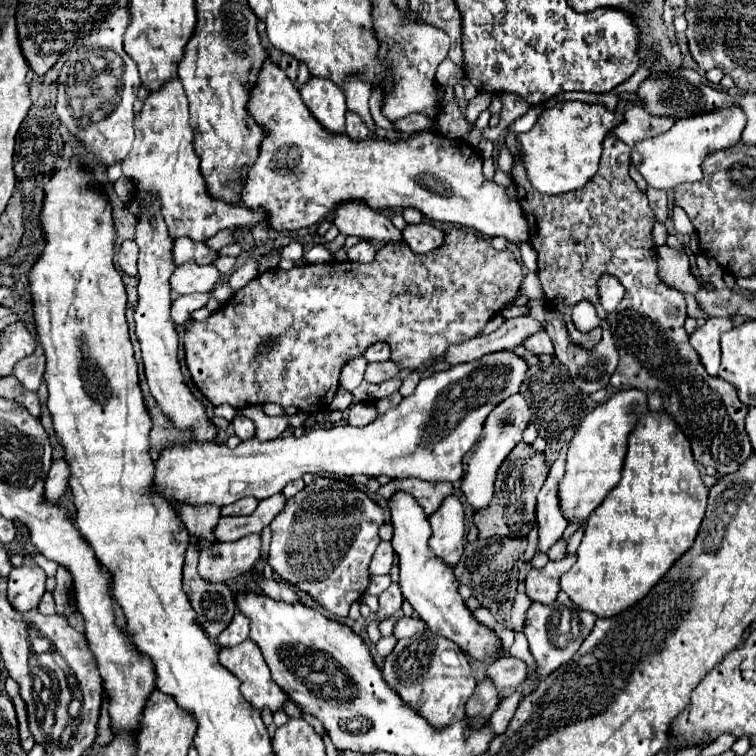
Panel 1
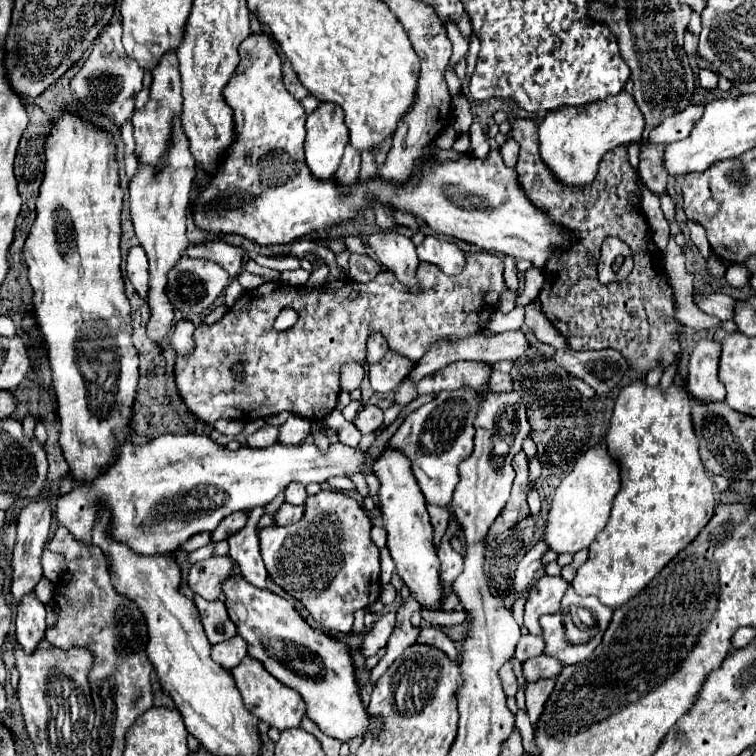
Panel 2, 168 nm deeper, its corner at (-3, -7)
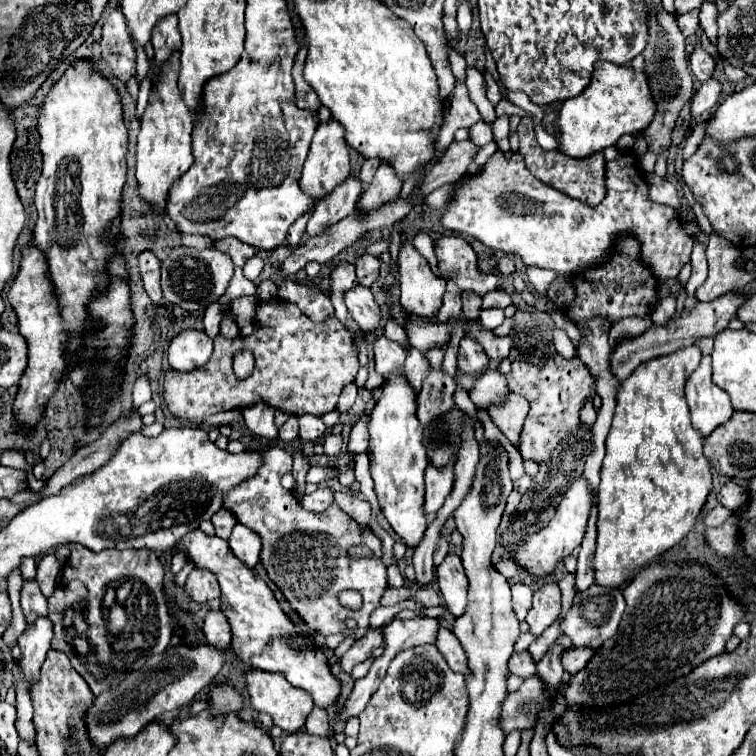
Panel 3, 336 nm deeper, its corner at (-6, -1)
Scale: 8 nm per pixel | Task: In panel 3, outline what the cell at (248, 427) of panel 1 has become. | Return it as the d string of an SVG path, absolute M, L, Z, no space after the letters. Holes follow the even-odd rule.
M290 417L282 427L280 427L280 441L292 441L298 437L298 417Z

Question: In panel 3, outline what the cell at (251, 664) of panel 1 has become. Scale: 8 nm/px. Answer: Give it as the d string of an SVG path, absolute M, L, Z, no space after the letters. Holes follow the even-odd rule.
M254 669L252 673L248 673L246 689L248 689L248 695L250 695L252 709L268 713L272 717L274 725L278 725L284 733L296 733L296 731L304 729L304 721L314 707L314 701L310 697L310 693L290 685L280 673L264 673L260 669L258 671Z

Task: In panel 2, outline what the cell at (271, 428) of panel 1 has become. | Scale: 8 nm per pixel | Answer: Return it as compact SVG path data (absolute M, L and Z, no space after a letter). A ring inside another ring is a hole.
M291 415L281 427L279 427L279 443L283 445L299 445L309 437L309 419L303 419L299 415Z

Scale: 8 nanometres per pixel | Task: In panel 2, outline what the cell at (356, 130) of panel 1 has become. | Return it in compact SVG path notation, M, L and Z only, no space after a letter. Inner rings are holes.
M347 145L345 147L345 155L341 159L341 165L339 165L335 177L343 185L351 185L357 179L357 175L359 175L359 163L361 163L361 153L353 145Z

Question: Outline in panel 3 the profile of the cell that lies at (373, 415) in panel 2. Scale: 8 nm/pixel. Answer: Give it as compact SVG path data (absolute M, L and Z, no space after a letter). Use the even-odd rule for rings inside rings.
M362 417L362 419L352 427L352 431L350 431L350 441L348 441L346 451L356 457L356 455L364 453L366 449L368 449L368 419Z

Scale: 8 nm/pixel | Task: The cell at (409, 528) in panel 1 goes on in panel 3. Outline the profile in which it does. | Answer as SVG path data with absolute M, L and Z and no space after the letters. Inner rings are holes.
M400 371L396 377L386 379L382 395L368 415L368 457L374 491L384 517L408 547L416 547L422 541L428 525L424 515L424 469L428 467L428 455L424 449L424 429L416 417L416 407L416 391Z

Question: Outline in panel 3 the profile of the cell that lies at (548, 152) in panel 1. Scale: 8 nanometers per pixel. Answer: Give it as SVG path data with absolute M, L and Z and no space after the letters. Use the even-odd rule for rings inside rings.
M598 61L592 85L588 85L580 97L562 103L556 121L556 127L562 133L560 151L574 159L584 159L604 147L616 145L618 137L624 133L644 131L654 115L656 101L652 101L644 71L634 71L630 65L608 65L608 61Z

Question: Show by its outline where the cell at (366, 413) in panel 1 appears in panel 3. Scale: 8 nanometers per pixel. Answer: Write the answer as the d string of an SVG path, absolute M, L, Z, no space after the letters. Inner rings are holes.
M338 433L326 435L326 439L324 439L324 455L336 457L342 449L344 449L344 441L342 441L342 437Z

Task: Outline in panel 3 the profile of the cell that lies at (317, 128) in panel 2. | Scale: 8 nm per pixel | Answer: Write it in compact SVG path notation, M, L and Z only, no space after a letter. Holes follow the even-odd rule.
M330 119L330 123L318 125L316 129L316 135L312 139L310 153L308 153L308 159L304 163L304 171L300 177L300 187L314 201L320 201L328 193L332 193L348 175L350 175L350 157L348 157L348 145L344 141L344 129L340 127L340 123Z

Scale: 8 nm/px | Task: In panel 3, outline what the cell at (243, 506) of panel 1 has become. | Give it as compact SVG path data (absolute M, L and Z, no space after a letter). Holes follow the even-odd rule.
M220 509L220 513L216 513L216 517L212 517L212 525L214 525L214 529L216 529L216 535L226 541L226 539L230 537L232 527L236 525L236 517L234 517L230 511Z

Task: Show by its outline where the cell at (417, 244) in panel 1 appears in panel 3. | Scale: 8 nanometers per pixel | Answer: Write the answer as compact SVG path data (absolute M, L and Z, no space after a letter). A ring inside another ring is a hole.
M446 235L434 245L440 271L454 281L462 291L474 291L478 295L486 295L496 289L494 275L480 275L478 271L478 255L468 245L466 239Z

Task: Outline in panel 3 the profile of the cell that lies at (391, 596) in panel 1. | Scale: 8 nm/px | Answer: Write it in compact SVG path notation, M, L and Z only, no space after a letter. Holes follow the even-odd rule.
M370 629L364 639L356 641L356 643L340 657L338 665L342 667L342 671L350 673L350 671L354 669L354 665L358 665L358 663L362 663L362 661L366 661L366 659L372 659L372 657L378 653L380 647L382 647L382 635L380 635L378 631L372 631L372 629Z

